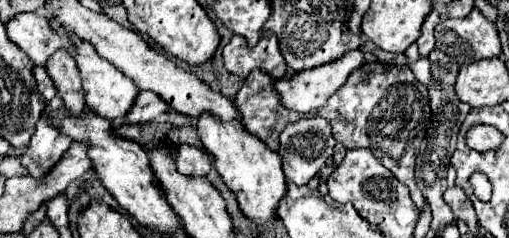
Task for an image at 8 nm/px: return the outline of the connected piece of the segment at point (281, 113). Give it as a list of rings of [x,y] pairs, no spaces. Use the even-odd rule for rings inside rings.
[[[256,69],[252,71],[246,79],[242,89],[236,95],[236,107],[242,115],[242,123],[246,127],[246,131],[250,131],[254,137],[258,137],[260,141],[264,141],[272,151],[278,151],[280,141],[279,137],[288,123],[296,122],[306,115],[295,111],[284,109],[278,101],[278,93],[274,91],[274,81],[270,75],[266,75],[264,71]]]

